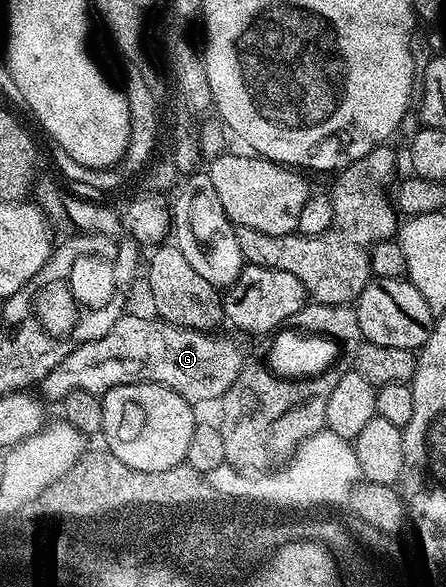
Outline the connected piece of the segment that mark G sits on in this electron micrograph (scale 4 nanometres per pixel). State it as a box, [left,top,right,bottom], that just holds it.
[39,314,242,406]

